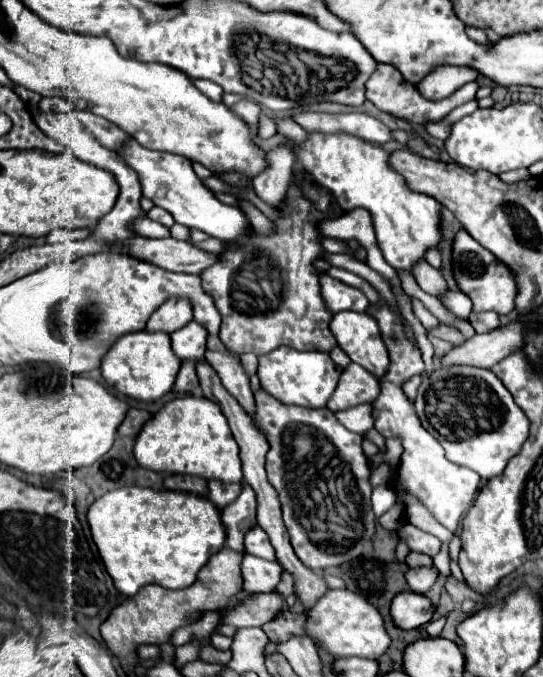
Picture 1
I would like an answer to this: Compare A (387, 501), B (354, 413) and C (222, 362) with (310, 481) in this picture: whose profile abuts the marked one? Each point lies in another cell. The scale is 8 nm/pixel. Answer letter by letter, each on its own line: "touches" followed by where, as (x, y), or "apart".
A: touches (371, 504)
B: touches (347, 427)
C: touches (254, 404)

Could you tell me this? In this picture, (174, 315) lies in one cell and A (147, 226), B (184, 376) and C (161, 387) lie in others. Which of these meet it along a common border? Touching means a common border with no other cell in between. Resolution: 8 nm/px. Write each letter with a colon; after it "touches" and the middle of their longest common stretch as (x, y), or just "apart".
A: apart
B: apart
C: touches (157, 331)

